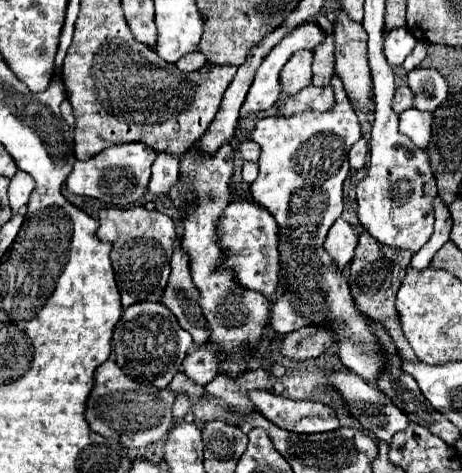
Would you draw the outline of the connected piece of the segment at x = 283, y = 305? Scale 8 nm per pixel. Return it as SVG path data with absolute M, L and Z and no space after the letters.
M337 75L331 78L331 86L335 90L335 104L327 112L307 111L289 118L270 116L257 122L257 126L249 134L249 138L253 138L261 146L261 156L258 160L259 176L251 184L251 196L257 204L265 206L279 224L281 280L285 280L287 284L285 284L285 288L279 288L279 296L273 302L271 316L307 316L307 324L329 324L339 334L341 362L349 370L353 370L355 374L359 374L361 378L371 382L381 374L385 360L379 352L377 340L373 340L373 332L369 332L365 316L361 316L353 306L347 278L341 274L341 270L337 270L331 256L323 248L325 236L327 236L329 228L333 226L333 220L337 220L343 212L341 188L349 174L347 154L349 154L351 146L361 138L359 118L345 96L345 90L341 90Z

